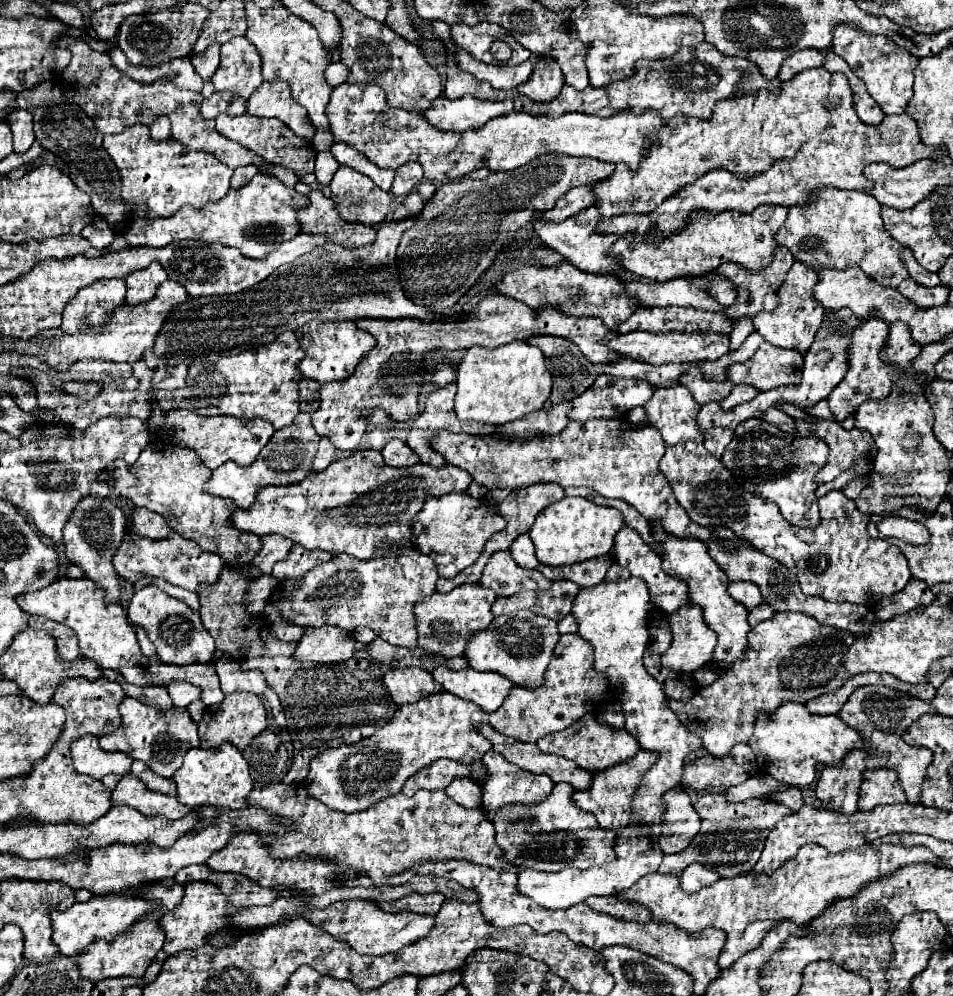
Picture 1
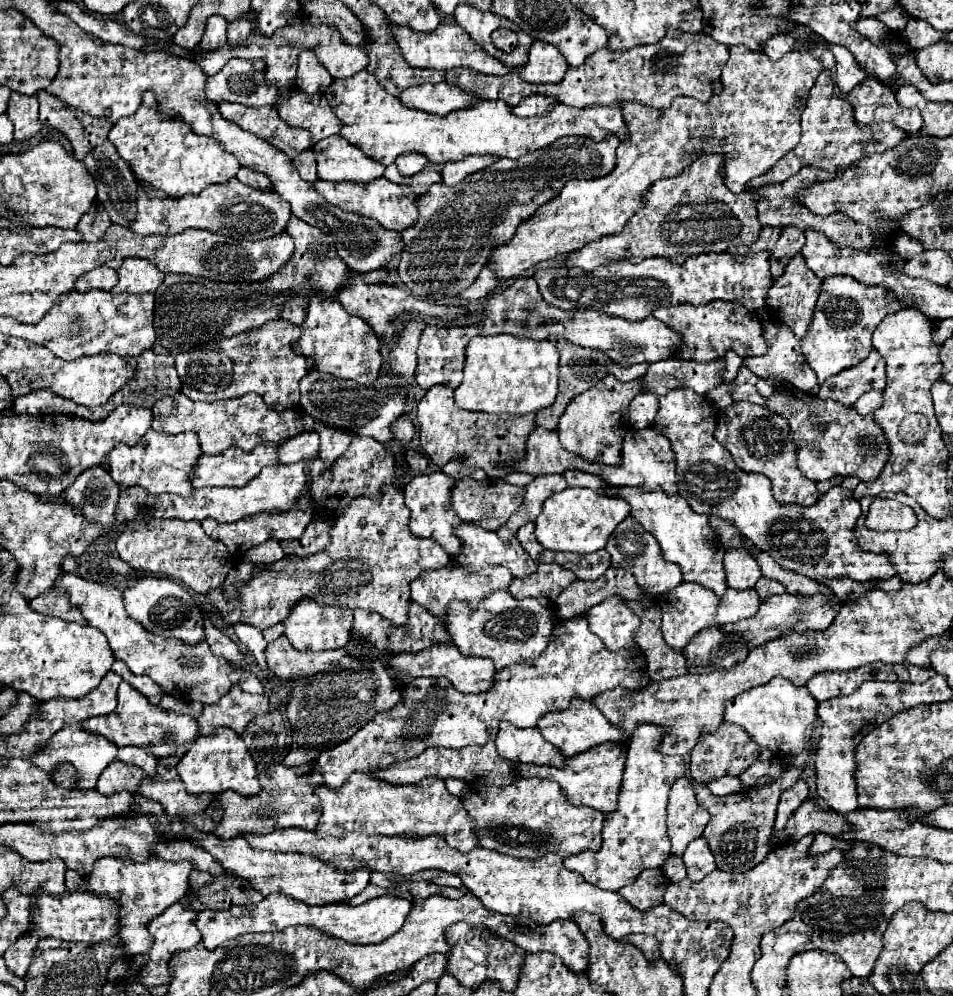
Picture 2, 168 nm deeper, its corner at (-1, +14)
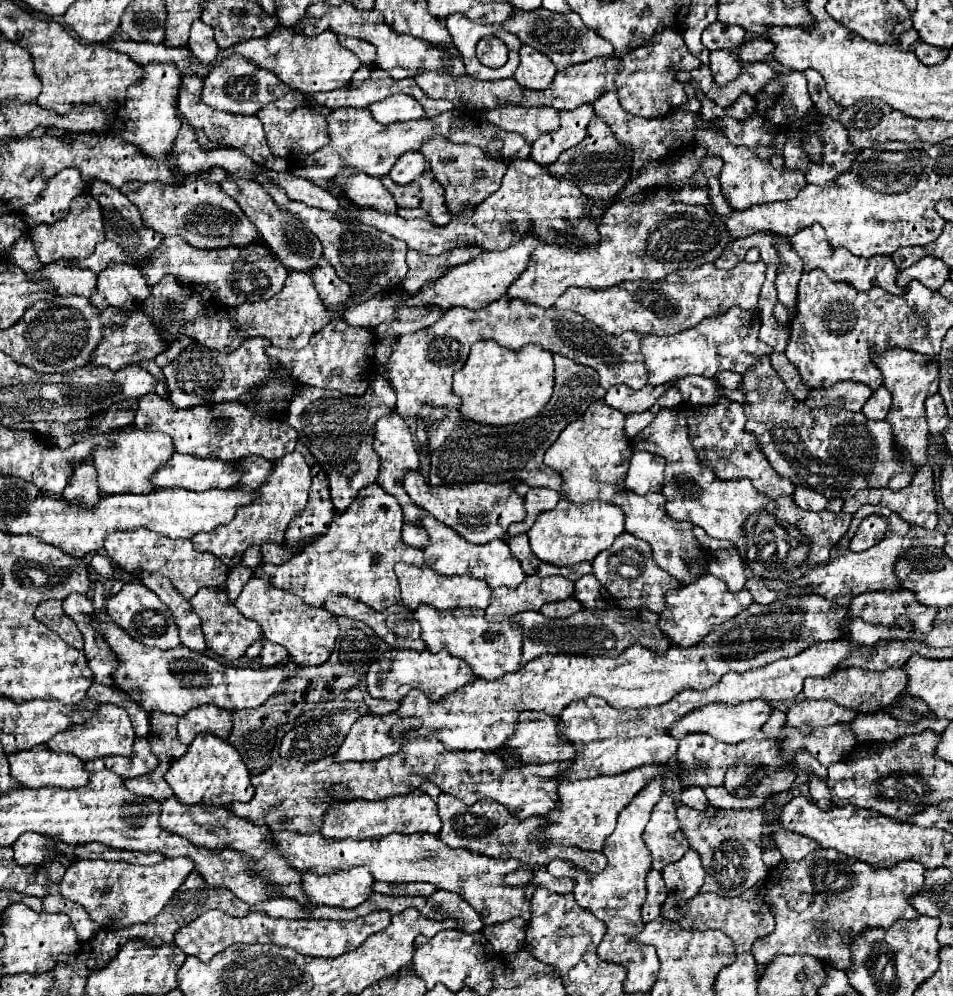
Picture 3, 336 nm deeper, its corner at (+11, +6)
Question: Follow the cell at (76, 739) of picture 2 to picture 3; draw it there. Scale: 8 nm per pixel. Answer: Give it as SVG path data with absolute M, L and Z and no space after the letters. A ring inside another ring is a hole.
M37 745L35 749L29 751L17 751L7 755L9 759L9 773L13 777L13 781L17 781L23 787L31 787L31 789L39 789L39 787L63 787L63 789L77 789L87 785L89 781L89 773L83 769L85 761L79 761L77 757L71 757L69 753L51 753L47 751L45 745Z

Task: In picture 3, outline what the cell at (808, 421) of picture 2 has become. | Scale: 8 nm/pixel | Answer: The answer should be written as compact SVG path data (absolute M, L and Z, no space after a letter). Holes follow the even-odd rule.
M763 355L743 373L739 391L745 397L745 431L755 435L771 467L795 485L805 485L829 499L851 499L859 489L885 487L899 491L911 485L917 467L901 461L887 421L871 421L863 413L851 413L831 405L807 409L805 403L797 401L785 389L785 383L771 367L769 355Z

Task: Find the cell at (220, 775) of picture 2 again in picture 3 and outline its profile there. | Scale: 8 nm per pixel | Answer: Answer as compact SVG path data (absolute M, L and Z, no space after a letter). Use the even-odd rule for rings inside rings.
M201 733L195 737L195 741L189 745L187 753L171 765L167 771L165 781L175 791L175 797L183 801L185 805L221 805L227 807L233 801L251 801L255 789L249 781L249 771L239 757L237 749L227 743L225 739L211 737L209 733Z

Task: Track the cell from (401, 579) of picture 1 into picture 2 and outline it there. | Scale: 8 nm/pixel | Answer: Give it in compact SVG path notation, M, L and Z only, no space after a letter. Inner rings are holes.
M385 485L383 491L385 491L383 499L379 499L379 501L369 499L369 497L357 497L355 501L351 501L351 505L347 507L347 513L343 513L343 517L339 517L339 521L335 521L335 525L331 527L331 543L327 545L327 549L323 549L311 557L285 555L275 565L267 565L267 567L259 569L249 583L241 585L239 599L227 601L221 595L221 587L219 587L219 589L207 593L207 601L213 607L217 607L217 611L225 617L225 621L229 625L241 621L241 623L257 625L259 629L285 621L285 617L289 617L293 605L303 599L313 599L319 605L329 605L329 607L369 609L369 611L383 615L397 627L405 625L409 621L409 603L411 603L409 583L415 577L419 577L431 569L445 567L451 561L451 557L445 553L445 549L437 541L419 539L409 531L409 509L403 501L401 487Z

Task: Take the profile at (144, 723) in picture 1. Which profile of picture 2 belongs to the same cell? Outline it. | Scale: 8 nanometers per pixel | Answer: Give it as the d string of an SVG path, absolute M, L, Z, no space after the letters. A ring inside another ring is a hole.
M123 681L119 685L117 699L119 699L119 703L117 703L117 709L113 713L103 715L103 717L91 717L91 719L83 721L83 729L107 737L117 747L135 745L135 747L141 747L141 749L149 749L157 757L165 757L171 751L175 751L177 747L189 747L199 735L199 725L197 725L195 717L191 717L187 713L165 711L159 705L149 703L147 697L143 697L127 681Z

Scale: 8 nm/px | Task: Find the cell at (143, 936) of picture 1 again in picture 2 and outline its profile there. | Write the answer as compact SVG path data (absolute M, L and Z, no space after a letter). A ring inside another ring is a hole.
M115 857L99 859L99 865L95 865L89 877L89 891L109 893L109 897L121 899L119 903L123 905L123 917L119 923L121 927L119 939L121 939L121 949L127 957L143 955L151 949L153 937L147 931L147 923L187 893L191 869L193 865L187 861L171 863L163 859L149 859L143 863L133 863L133 861L121 861Z

